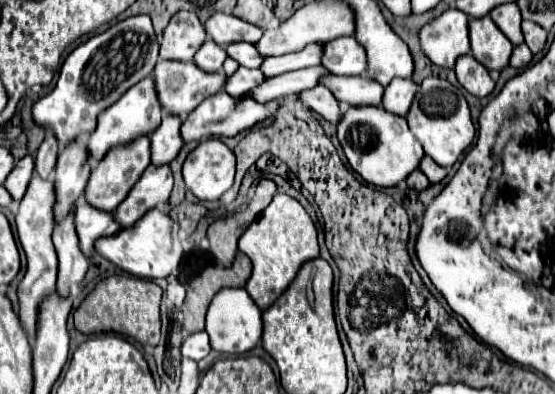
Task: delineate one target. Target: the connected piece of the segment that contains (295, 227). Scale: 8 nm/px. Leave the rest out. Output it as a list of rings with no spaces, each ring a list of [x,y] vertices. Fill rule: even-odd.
[[[277,193],[271,205],[241,235],[239,249],[253,263],[253,275],[247,281],[245,289],[251,295],[251,299],[257,303],[257,307],[265,311],[289,287],[301,265],[309,259],[319,257],[317,229],[309,213],[303,209],[303,205],[297,199],[285,193]]]

